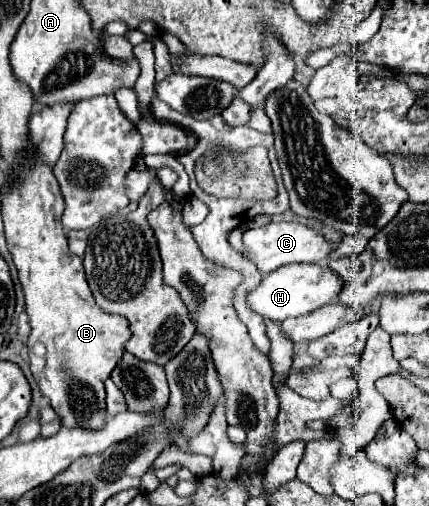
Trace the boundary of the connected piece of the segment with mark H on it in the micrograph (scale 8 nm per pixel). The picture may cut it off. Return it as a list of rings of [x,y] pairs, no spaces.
[[[287,264],[283,268],[277,268],[275,272],[269,272],[259,282],[259,286],[247,294],[247,304],[259,316],[269,318],[273,322],[283,322],[287,318],[303,316],[307,312],[313,312],[313,310],[337,300],[339,290],[341,290],[341,280],[327,266]]]

